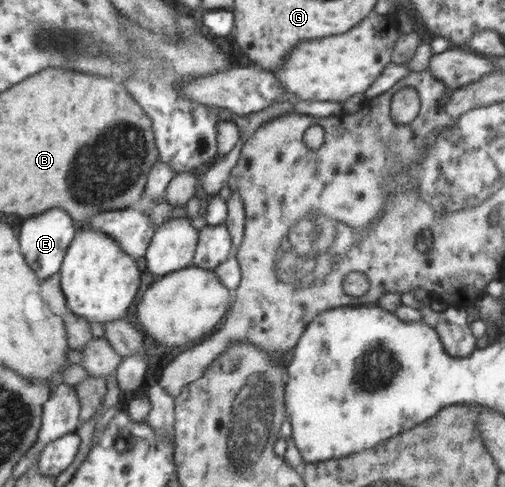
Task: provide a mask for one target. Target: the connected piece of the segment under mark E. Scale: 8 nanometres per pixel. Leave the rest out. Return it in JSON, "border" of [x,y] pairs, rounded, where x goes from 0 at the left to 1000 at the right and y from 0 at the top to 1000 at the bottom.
{"border":[[[103,427],[99,435],[87,435],[87,439],[63,448],[48,448],[38,483],[44,517],[50,520],[51,538],[81,569],[83,581],[121,556],[125,534],[152,476],[152,458],[141,448],[139,437],[127,429]]]}

